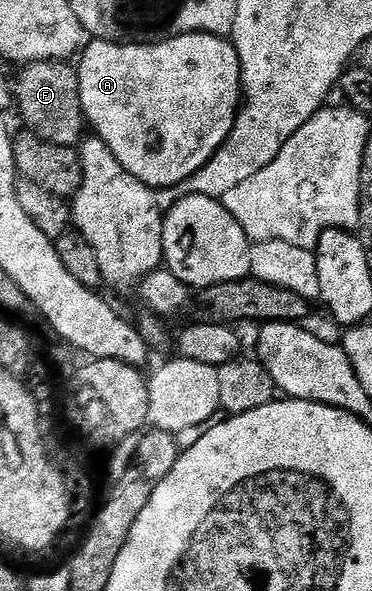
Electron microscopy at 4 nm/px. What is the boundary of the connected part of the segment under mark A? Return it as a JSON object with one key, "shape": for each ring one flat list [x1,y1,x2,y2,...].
{"shape":[[181,34,163,42,89,43,77,62,79,105,86,122,95,126,94,134,109,145,113,157,133,177,152,189,175,187,193,177,219,152,239,115,243,95,241,61,230,38]]}

